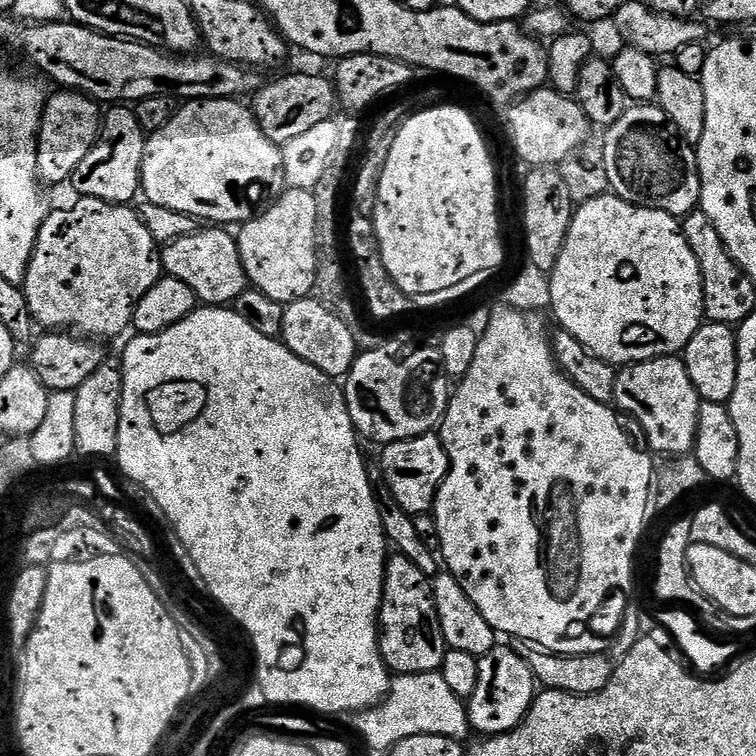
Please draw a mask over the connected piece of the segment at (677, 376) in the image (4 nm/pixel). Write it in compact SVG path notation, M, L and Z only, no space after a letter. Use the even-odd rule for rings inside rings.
M679 355L643 360L617 371L615 407L621 413L629 412L640 423L648 439L647 447L653 453L660 452L656 454L661 457L686 456L695 449L701 403L698 390L694 390L694 382L690 382L690 374Z

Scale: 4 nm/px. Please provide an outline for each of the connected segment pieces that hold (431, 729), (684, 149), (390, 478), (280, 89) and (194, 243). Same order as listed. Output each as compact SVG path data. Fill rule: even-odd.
M427 672L426 674L397 675L391 681L388 694L374 708L365 708L363 712L355 717L356 728L364 735L364 740L372 748L377 748L380 754L387 753L388 749L402 742L402 738L414 738L414 734L442 734L455 740L469 735L470 725L468 723L468 706L465 701L450 690L446 678L442 678L439 672Z
M640 102L629 106L626 114L614 122L604 133L604 160L609 189L626 202L639 204L641 208L662 210L666 214L683 218L697 211L700 206L700 167L696 164L695 147L682 139L680 131L655 103Z
M439 435L415 436L383 445L380 472L390 495L396 499L395 507L415 518L431 513L432 503L448 473L448 455Z
M296 72L293 76L284 76L281 80L272 80L263 85L255 93L250 107L260 129L270 138L270 142L283 146L290 138L298 138L298 134L306 134L318 122L333 119L337 111L336 86L331 79L324 76L307 76L304 72Z
M208 226L199 232L178 237L172 244L162 248L162 268L167 275L186 282L194 290L197 301L208 306L228 306L249 287L244 273L236 236L220 226Z

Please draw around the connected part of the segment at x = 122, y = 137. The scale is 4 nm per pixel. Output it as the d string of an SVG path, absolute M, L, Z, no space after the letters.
M112 106L107 109L102 120L100 136L95 146L82 158L82 166L74 170L70 188L76 191L77 197L89 196L111 204L133 203L135 196L141 195L140 175L146 134L138 126L135 111L128 106Z

